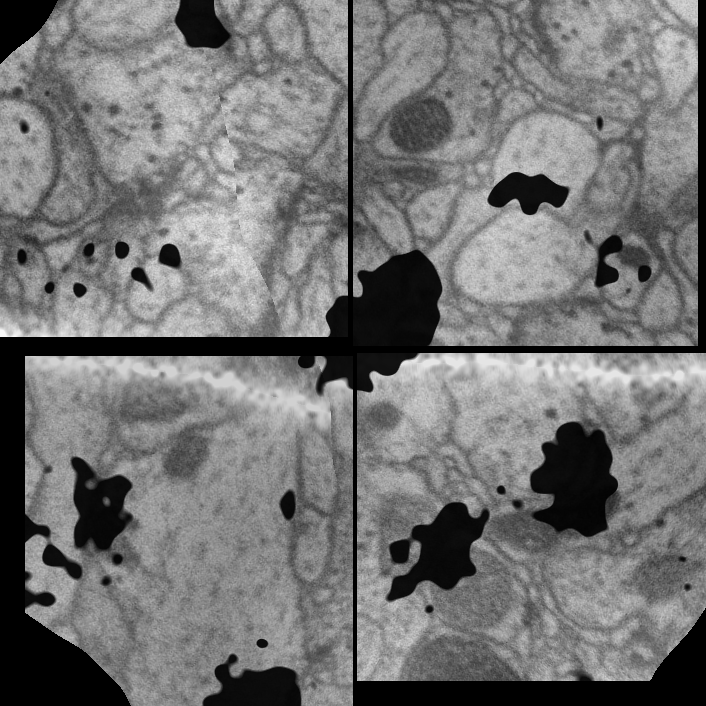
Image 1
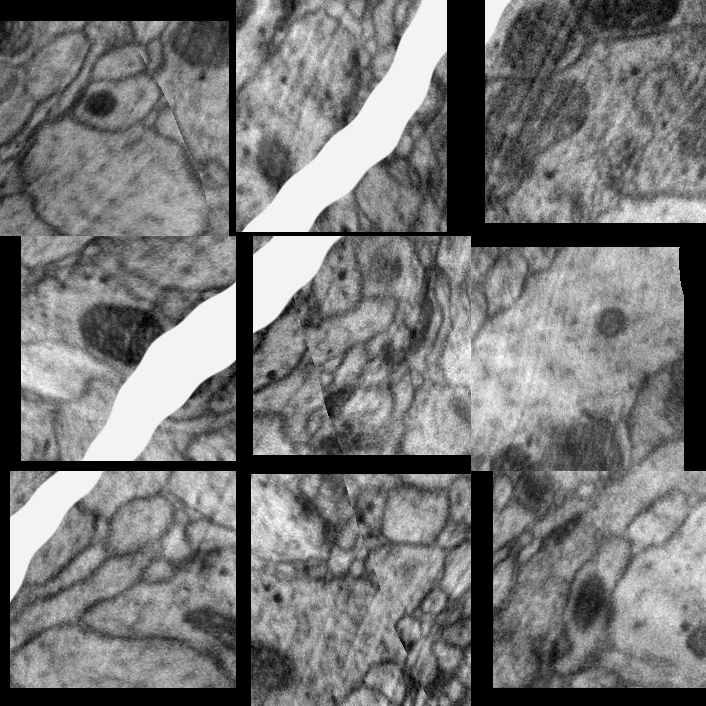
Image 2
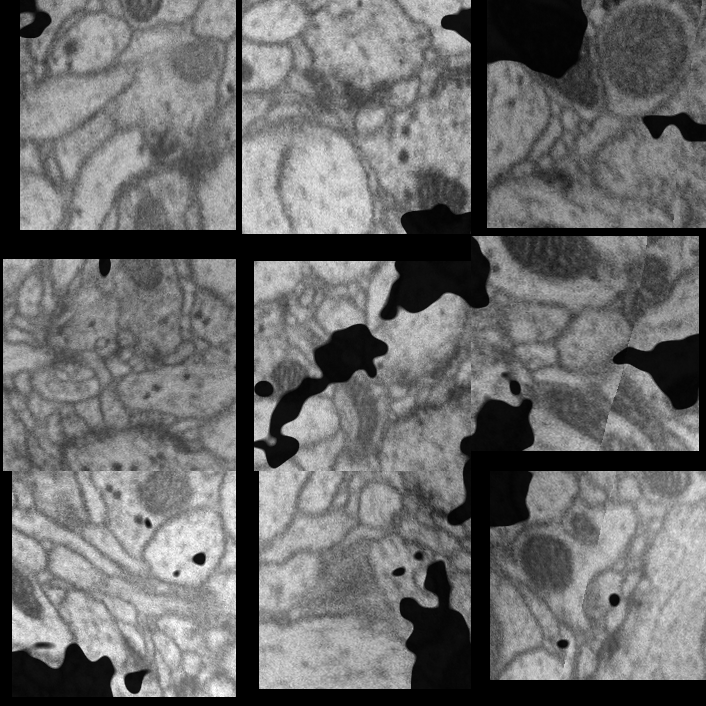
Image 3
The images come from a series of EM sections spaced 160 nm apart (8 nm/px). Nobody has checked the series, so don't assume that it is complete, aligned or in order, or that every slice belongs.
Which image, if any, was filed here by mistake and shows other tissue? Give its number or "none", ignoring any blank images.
none

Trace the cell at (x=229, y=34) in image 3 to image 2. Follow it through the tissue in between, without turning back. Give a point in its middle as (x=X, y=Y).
(x=60, y=63)

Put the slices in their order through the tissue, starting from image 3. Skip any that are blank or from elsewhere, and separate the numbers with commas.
3, 1, 2

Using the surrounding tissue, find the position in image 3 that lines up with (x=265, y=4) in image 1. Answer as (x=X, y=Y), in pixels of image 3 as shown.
(x=282, y=534)

